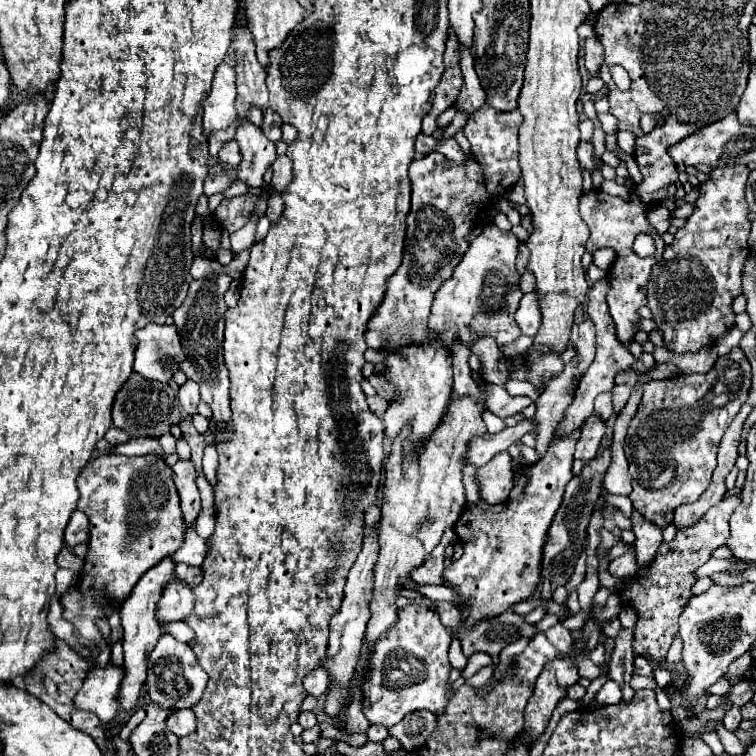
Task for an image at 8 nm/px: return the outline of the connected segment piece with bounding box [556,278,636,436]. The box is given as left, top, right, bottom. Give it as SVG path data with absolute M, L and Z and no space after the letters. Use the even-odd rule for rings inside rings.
M602 278L598 282L594 282L588 290L588 316L594 320L596 324L596 358L594 362L590 364L590 368L586 370L586 374L580 378L580 384L578 384L578 392L576 392L576 398L572 402L572 406L566 410L564 414L564 422L560 422L560 432L556 432L556 436L560 434L570 434L572 430L580 428L582 422L586 418L592 416L592 410L594 410L594 400L598 394L602 392L610 392L614 388L614 378L618 372L630 368L636 358L616 340L614 336L614 322L612 322L612 316L608 314L608 306L606 306L606 294L610 290L610 284L608 284L608 278Z

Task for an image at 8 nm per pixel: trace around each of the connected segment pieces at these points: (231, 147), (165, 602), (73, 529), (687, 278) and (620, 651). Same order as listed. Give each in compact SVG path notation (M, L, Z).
M232 140L218 152L218 162L226 166L238 166L242 162L242 154L238 150L238 144Z
M174 580L166 586L166 590L160 598L156 620L160 622L160 626L180 622L192 612L192 606L194 606L192 590L188 586L184 586L182 582Z
M76 510L64 530L64 542L74 548L77 544L88 543L89 541L89 520L84 512Z
M746 166L714 168L710 172L710 180L702 184L702 196L696 200L694 214L688 218L686 226L676 232L674 242L666 246L662 260L652 268L652 274L648 278L648 308L652 310L652 318L658 324L658 330L664 332L666 346L672 352L698 352L702 346L714 344L718 336L734 326L732 300L742 294L742 268L746 258L750 256L750 208L744 200L748 172L750 170Z
M622 628L616 636L616 648L612 652L612 660L608 662L608 674L612 680L620 684L622 700L630 700L630 678L632 678L632 664L634 664L634 650L632 650L632 630Z

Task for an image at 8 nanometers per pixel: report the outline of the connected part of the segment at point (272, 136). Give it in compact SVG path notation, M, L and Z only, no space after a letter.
M266 110L266 112L264 112L264 122L262 122L260 130L264 132L264 136L266 136L268 140L278 142L278 140L280 140L280 124L282 124L280 116L276 116L276 112L272 112L272 110Z

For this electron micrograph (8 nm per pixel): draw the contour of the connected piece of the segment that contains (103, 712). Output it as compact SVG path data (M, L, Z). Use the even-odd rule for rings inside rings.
M108 664L106 668L94 666L86 676L80 692L74 696L74 708L94 712L102 724L116 726L120 722L118 714L118 690L124 678L124 670Z

